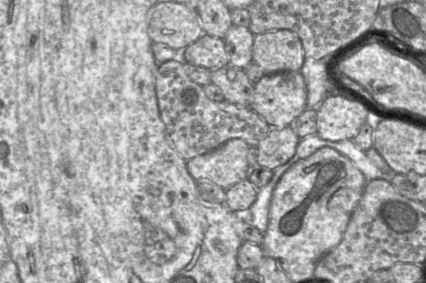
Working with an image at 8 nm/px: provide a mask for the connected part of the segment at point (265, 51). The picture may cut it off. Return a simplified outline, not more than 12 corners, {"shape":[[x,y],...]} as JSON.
{"shape":[[288,29],[255,35],[266,74],[301,71],[305,53]]}

